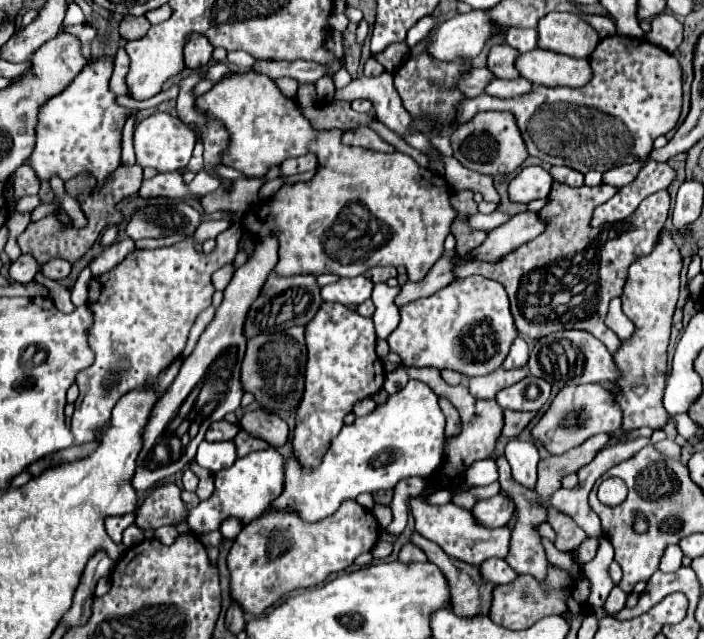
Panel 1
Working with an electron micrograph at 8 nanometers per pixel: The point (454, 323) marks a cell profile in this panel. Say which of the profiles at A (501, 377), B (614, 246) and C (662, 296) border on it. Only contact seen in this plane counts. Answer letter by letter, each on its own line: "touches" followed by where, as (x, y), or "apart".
A: touches (485, 375)
B: touches (505, 292)
C: apart

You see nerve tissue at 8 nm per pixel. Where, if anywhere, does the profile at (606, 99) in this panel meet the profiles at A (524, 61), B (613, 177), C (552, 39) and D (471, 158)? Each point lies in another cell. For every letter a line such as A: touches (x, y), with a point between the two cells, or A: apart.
A: touches (568, 86)
B: touches (624, 164)
C: touches (594, 48)
D: touches (515, 120)

